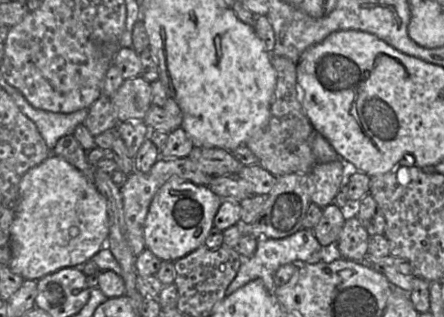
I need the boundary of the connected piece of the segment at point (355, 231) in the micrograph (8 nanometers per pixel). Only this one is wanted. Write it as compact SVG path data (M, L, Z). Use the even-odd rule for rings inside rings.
M351 217L344 223L337 241L341 257L352 261L361 261L368 256L370 236L357 217Z

